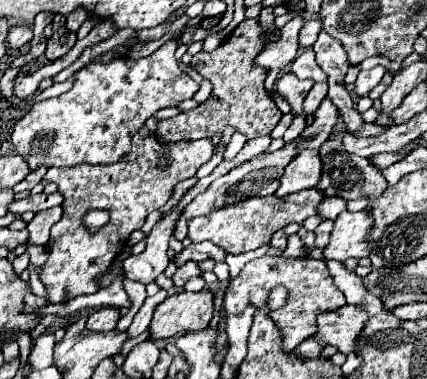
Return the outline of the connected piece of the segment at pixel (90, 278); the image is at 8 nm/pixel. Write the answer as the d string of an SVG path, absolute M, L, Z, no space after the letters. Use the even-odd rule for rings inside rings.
M142 127L134 135L136 143L130 153L114 165L74 165L74 167L50 167L44 175L46 181L54 181L64 195L64 215L52 227L48 249L48 261L40 271L50 303L64 303L78 295L90 295L100 289L98 277L108 273L112 261L122 253L132 231L142 229L148 213L160 209L168 199L176 183L194 177L198 167L210 161L214 145L210 139L186 141L168 145ZM90 209L110 211L110 223L98 233L90 233L82 225L82 217Z

